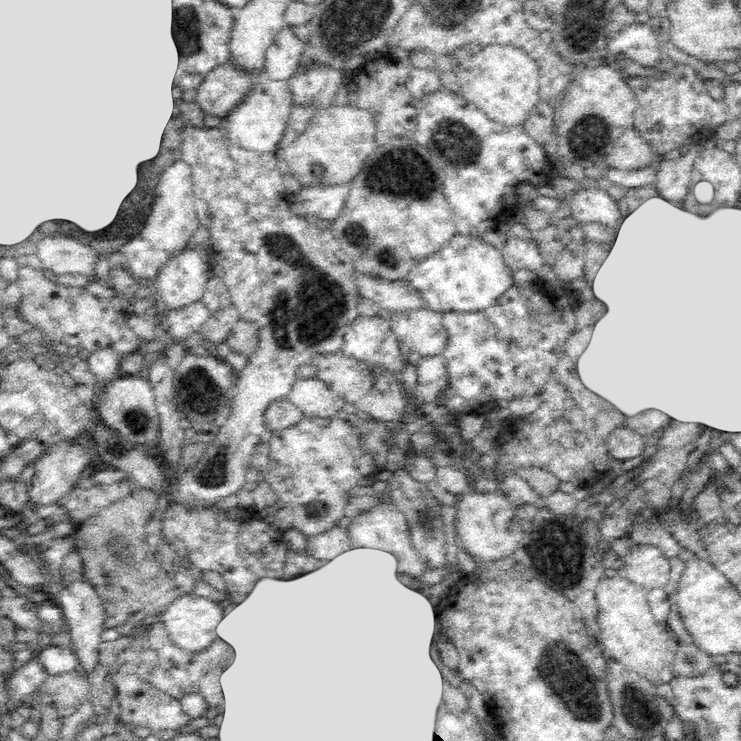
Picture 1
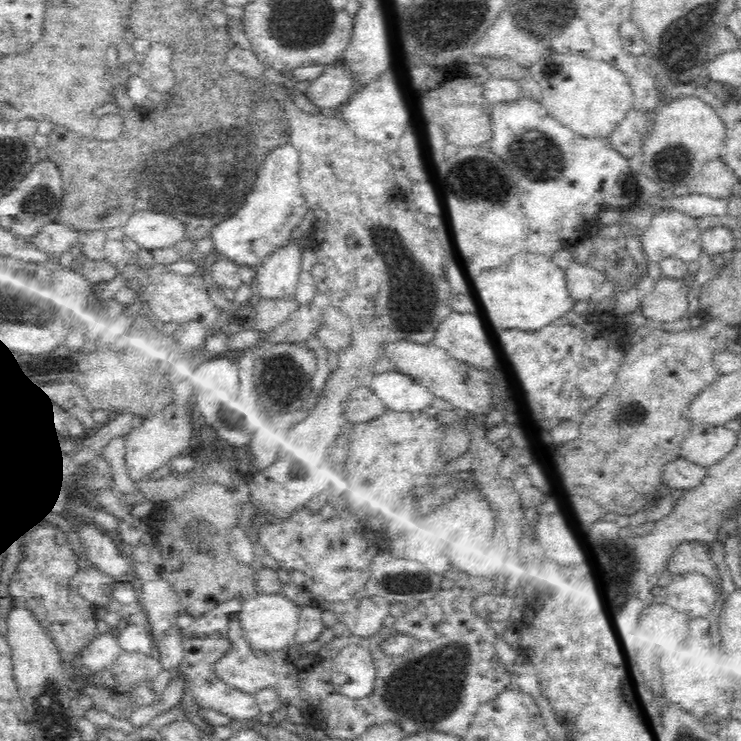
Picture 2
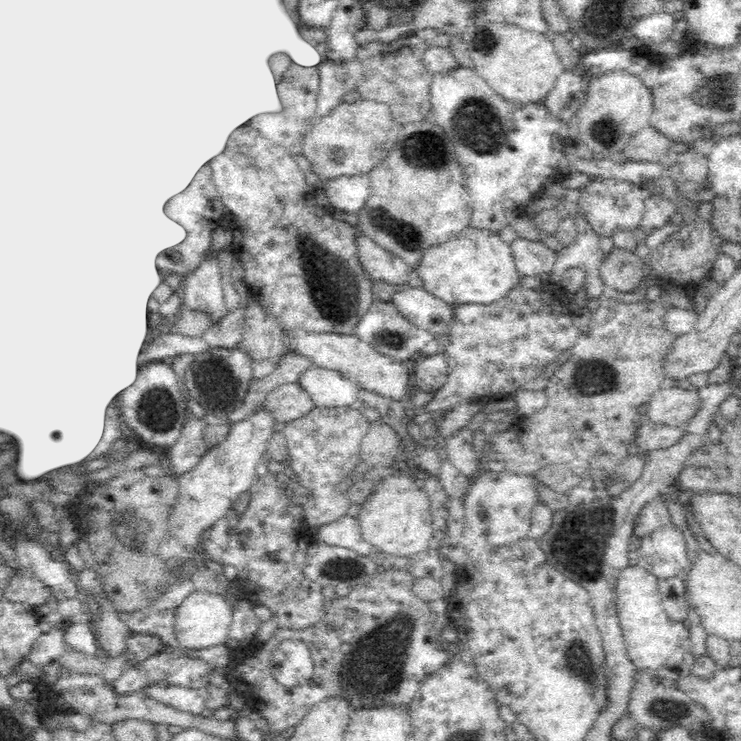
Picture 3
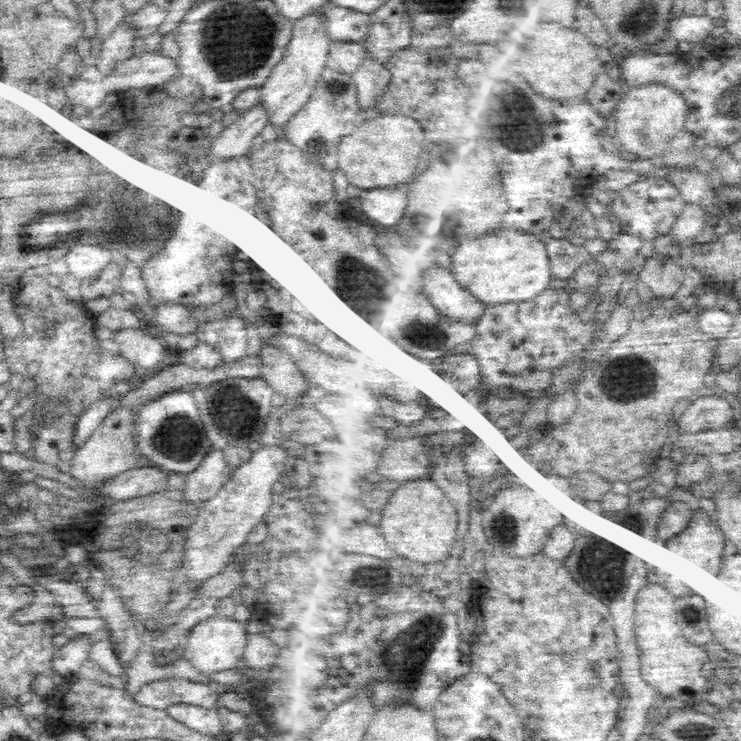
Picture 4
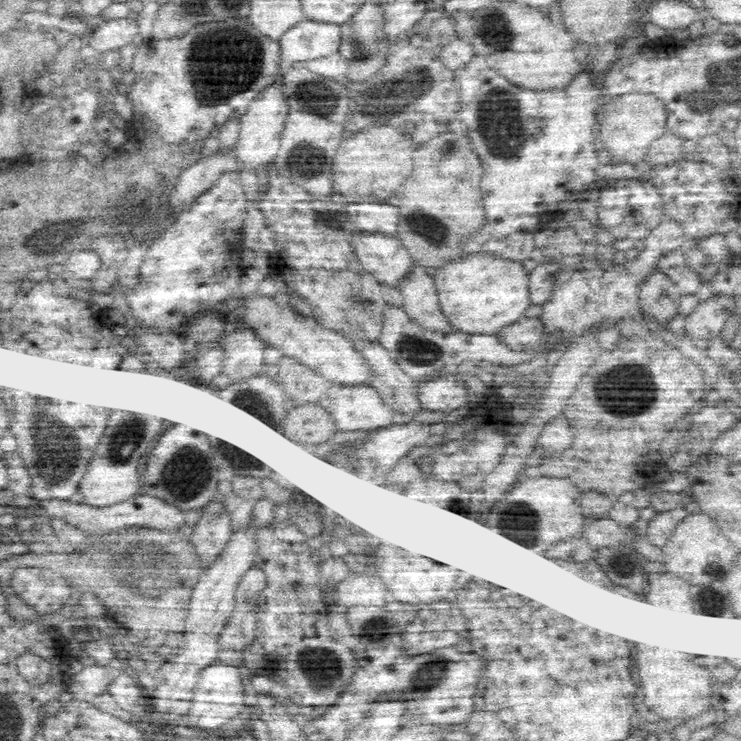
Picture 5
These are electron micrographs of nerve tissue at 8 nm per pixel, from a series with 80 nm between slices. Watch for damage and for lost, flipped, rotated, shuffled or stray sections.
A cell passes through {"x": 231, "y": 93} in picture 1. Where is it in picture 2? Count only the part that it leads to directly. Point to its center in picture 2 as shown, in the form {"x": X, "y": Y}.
{"x": 330, "y": 91}

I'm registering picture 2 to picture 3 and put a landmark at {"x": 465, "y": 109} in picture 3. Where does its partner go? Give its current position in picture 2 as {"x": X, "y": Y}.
{"x": 524, "y": 135}

